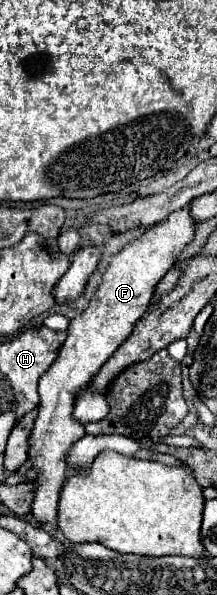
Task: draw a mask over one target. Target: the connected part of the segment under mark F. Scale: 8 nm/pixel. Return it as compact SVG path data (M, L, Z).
M177 210L167 220L149 228L139 240L125 246L119 254L113 256L103 282L99 284L95 296L89 302L89 308L73 318L67 328L67 340L61 346L55 362L39 380L41 402L37 406L37 420L29 436L27 458L31 468L37 472L35 498L31 504L31 514L39 526L55 528L57 524L57 500L61 486L67 476L67 452L69 448L85 436L85 428L79 420L73 418L75 392L87 386L107 358L131 336L139 318L147 312L151 302L151 292L159 278L173 266L175 256L191 242L195 222L189 216L189 210Z

